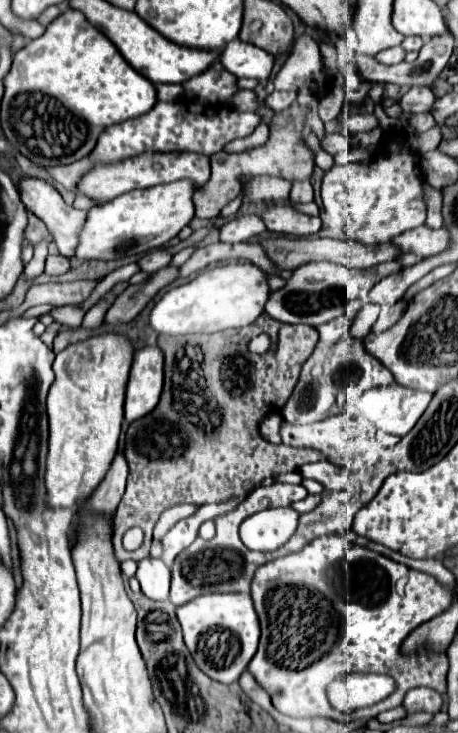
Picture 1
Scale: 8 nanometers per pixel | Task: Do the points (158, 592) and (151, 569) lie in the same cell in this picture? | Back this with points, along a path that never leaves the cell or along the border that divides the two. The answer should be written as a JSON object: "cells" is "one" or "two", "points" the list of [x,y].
{"cells":"one","points":[[156,581]]}

